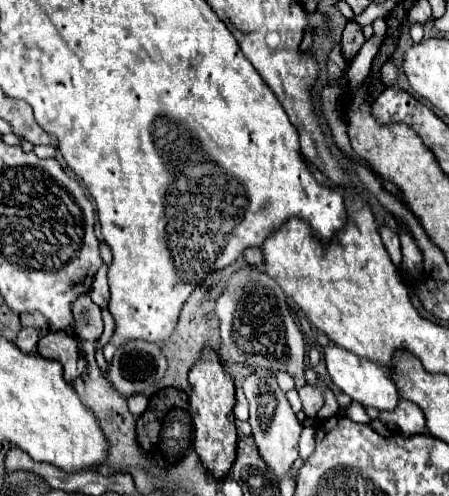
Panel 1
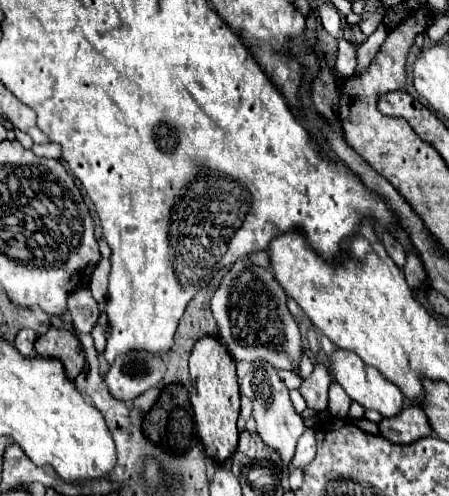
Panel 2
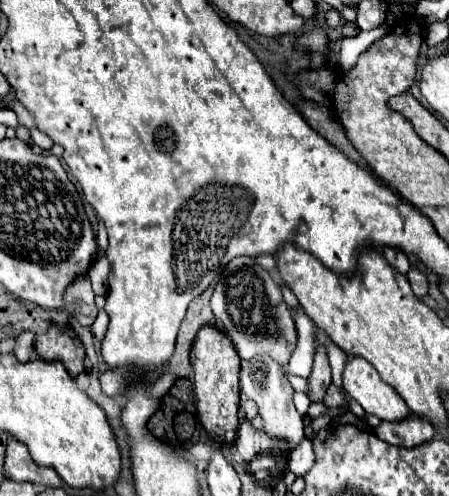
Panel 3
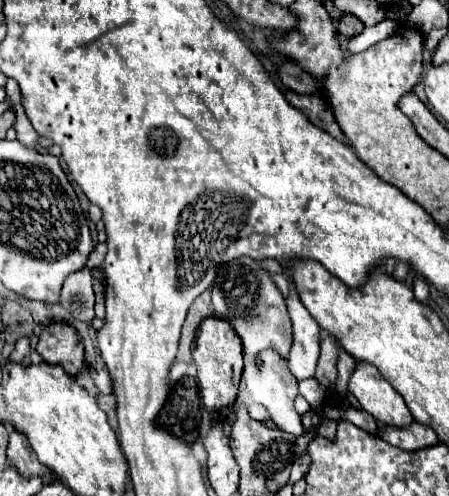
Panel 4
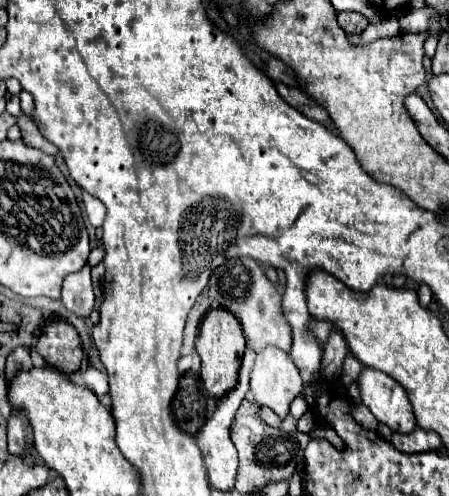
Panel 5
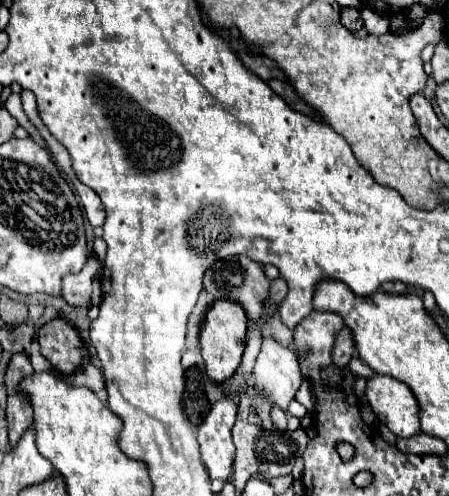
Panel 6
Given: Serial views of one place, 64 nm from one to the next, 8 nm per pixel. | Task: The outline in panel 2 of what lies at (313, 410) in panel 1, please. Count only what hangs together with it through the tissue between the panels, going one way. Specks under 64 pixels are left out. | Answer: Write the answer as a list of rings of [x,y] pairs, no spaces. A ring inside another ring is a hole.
[[[316,364],[312,376],[302,380],[302,386],[300,386],[300,394],[306,400],[308,408],[316,412],[322,412],[328,408],[328,386],[330,386],[330,374],[326,366]]]

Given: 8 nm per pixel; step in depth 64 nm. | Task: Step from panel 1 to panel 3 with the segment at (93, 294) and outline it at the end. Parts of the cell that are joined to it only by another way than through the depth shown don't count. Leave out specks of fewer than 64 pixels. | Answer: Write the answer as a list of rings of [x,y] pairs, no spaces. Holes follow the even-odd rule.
[[[106,256],[98,258],[92,264],[92,268],[88,270],[88,278],[90,278],[92,288],[94,288],[96,294],[106,294],[106,288],[108,288],[108,282],[106,282],[108,272],[110,272],[110,262],[106,260]]]

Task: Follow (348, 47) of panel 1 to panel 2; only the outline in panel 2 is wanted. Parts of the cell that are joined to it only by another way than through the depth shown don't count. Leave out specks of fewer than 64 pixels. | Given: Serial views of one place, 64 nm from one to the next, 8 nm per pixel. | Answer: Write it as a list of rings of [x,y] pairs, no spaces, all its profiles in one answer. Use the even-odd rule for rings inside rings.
[[[347,24],[343,29],[344,40],[355,44],[362,44],[366,40],[366,36],[360,30],[360,27],[355,25]]]

